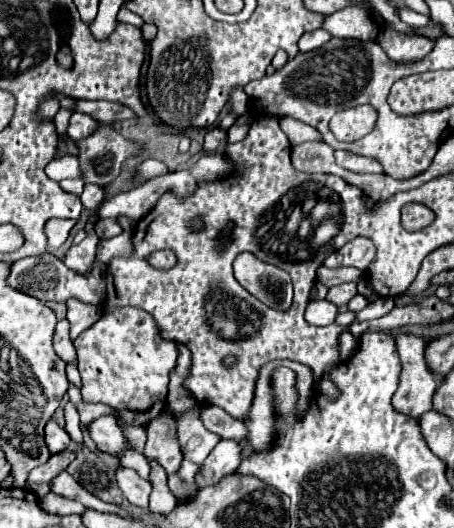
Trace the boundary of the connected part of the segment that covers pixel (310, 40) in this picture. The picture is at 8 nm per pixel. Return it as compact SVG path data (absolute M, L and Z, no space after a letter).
M317 29L317 31L305 33L305 35L301 37L301 41L299 41L299 49L301 49L301 53L307 53L307 51L313 51L313 49L325 45L329 39L331 39L331 33Z

